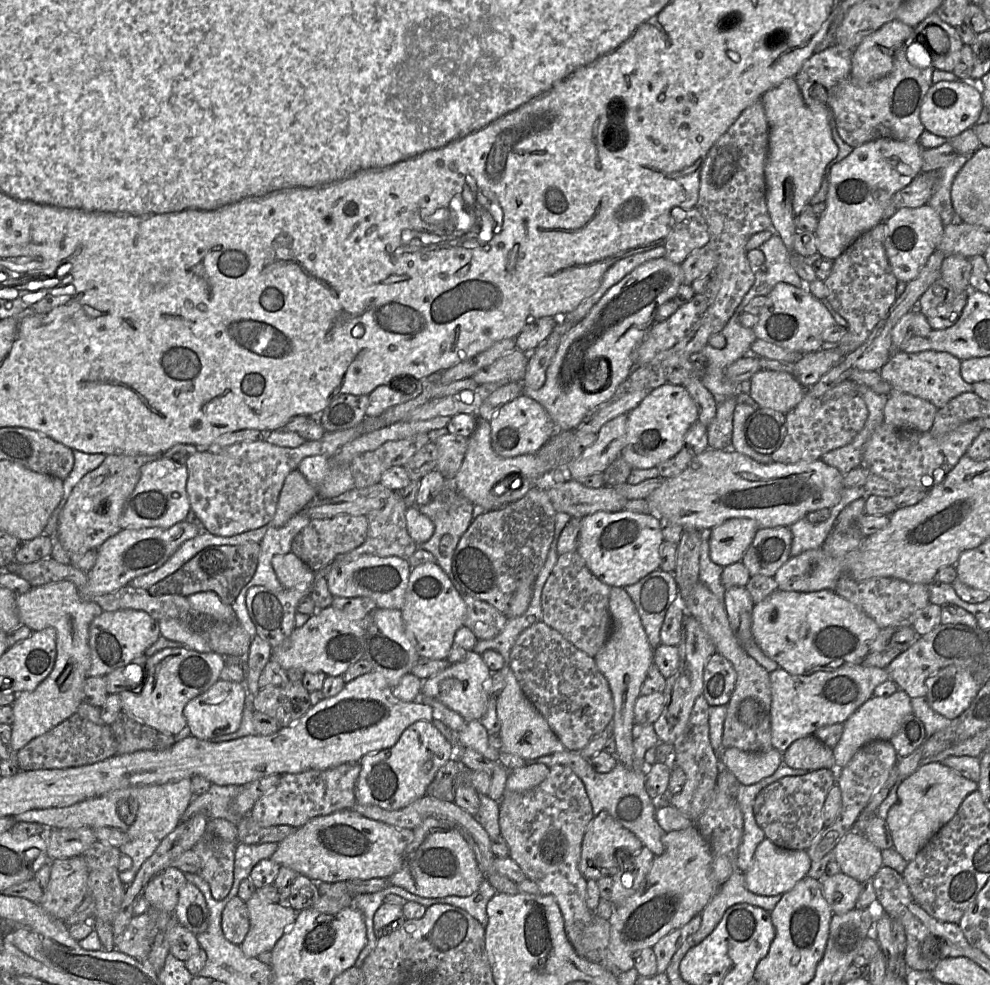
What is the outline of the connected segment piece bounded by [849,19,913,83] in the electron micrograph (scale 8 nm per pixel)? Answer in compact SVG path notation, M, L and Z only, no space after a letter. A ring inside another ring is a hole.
M894 19L866 36L853 51L849 78L857 83L870 83L888 75L894 55L909 39L913 28Z

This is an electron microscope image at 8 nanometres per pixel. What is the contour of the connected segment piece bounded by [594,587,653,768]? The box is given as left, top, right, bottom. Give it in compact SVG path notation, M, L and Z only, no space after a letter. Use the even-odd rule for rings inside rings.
M611 587L609 613L612 621L611 632L606 643L594 656L594 661L599 671L607 679L613 698L614 714L611 727L616 743L615 756L618 762L631 768L634 760L632 742L634 706L640 696L640 688L647 671L653 663L653 649L649 644L636 607L624 588Z

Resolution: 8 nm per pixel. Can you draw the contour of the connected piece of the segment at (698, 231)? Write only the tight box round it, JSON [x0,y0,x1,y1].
[662,208,709,265]

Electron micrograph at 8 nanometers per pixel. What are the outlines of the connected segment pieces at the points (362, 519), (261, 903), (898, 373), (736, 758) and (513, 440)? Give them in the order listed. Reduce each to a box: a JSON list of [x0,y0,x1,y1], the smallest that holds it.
[[291,514,368,572],[239,892,297,957],[879,351,973,409],[720,748,782,785],[490,394,555,458]]

